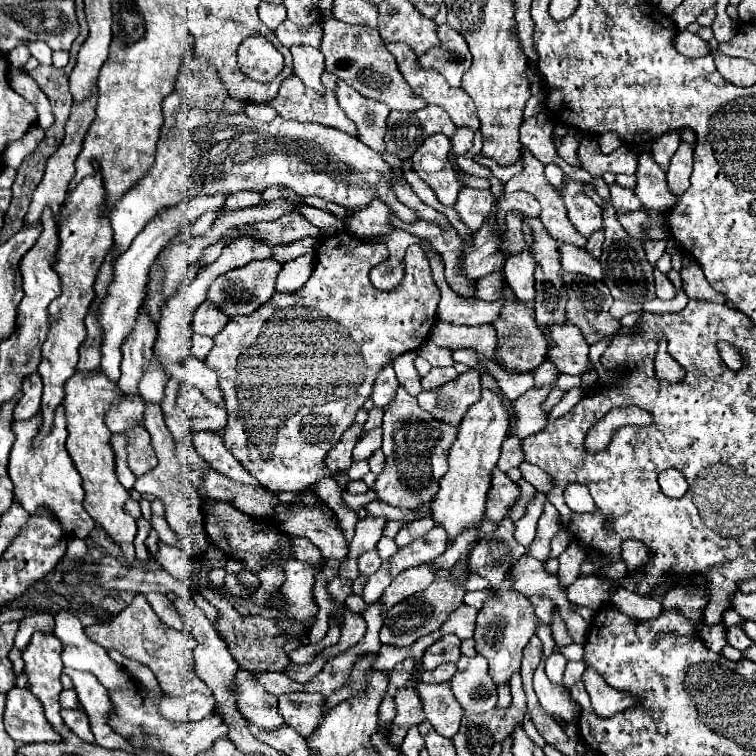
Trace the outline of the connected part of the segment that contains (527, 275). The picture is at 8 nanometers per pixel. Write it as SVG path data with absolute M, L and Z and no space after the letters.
M523 224L522 232L526 245L520 254L506 260L504 276L508 286L512 286L516 298L520 298L522 302L528 302L528 300L534 300L534 266L536 264L532 262L528 254L528 248L532 244L532 229L527 224Z

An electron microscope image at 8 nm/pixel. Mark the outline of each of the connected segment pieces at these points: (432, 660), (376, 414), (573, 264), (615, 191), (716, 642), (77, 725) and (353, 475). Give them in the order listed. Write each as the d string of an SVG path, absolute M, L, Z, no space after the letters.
M446 634L444 638L440 638L438 642L434 642L422 662L424 662L424 668L436 668L438 664L448 664L448 662L458 662L458 658L462 656L460 652L460 638L456 634Z
M372 408L370 412L368 412L368 420L366 420L366 424L364 424L364 428L362 428L362 432L366 434L368 430L372 430L372 428L376 428L376 426L380 426L380 418L382 418L382 408Z
M560 242L558 252L560 252L560 264L566 272L576 272L576 274L584 274L594 280L602 280L600 262L594 260L584 248Z
M618 184L610 186L610 202L612 202L612 206L614 206L614 210L616 210L618 216L642 210L642 204L636 198L636 194L632 190L628 190L628 188L618 186Z
M716 624L716 626L704 626L704 630L700 630L700 636L704 638L704 642L708 642L708 646L712 646L714 652L722 652L722 648L728 644L728 628L726 624Z
M64 708L64 710L62 710L62 720L64 720L64 722L66 722L66 726L68 726L70 730L74 730L82 740L92 742L92 732L90 732L88 718L86 718L86 714L84 714L84 712Z
M368 461L353 462L349 471L347 471L349 479L361 480L365 474L370 471Z

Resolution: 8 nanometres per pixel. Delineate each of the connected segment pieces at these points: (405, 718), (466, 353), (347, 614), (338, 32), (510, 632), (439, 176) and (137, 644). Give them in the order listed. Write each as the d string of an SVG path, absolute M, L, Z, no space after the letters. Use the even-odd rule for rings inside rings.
M416 662L416 668L414 668L414 676L412 680L408 682L408 686L400 688L396 692L396 716L390 724L390 730L388 730L388 742L396 748L400 748L402 740L404 740L404 734L408 732L410 726L414 724L420 724L426 720L426 714L422 710L422 702L420 702L420 696L418 696L418 680L420 680L420 672L422 672L422 662Z
M454 348L454 350L450 350L450 352L452 352L454 362L462 362L462 364L466 364L468 368L486 370L486 366L478 360L478 356L476 356L476 352L474 352L472 348Z
M345 604L342 605L344 606L344 626L342 626L338 644L334 644L334 654L340 654L350 646L354 646L366 632L366 622L362 615L350 612Z
M332 18L328 22L322 22L322 30L324 30L324 38L320 44L320 52L326 58L328 72L336 74L340 80L344 80L348 86L358 90L362 96L386 104L390 110L416 112L424 106L424 102L414 96L412 88L400 76L400 72L396 68L396 60L386 50L376 28L352 26L352 24Z
M506 574L506 580L496 588L500 592L500 598L494 600L490 598L482 610L478 612L478 622L476 622L476 650L488 660L490 666L490 676L496 686L504 686L510 682L512 674L520 672L520 662L522 662L522 650L528 644L530 636L534 634L536 628L536 614L532 610L532 604L528 602L526 596L518 596L512 590L510 574Z
M434 134L412 156L412 170L436 192L444 206L452 206L460 192L460 184L448 160L450 148L450 140L444 134Z
M136 594L132 604L128 608L124 608L120 614L108 618L108 620L96 622L92 626L86 626L84 632L88 638L92 638L96 644L104 646L106 650L114 648L120 654L124 654L126 658L148 666L154 672L154 676L166 696L184 696L194 690L194 692L200 692L200 694L212 698L212 690L194 672L192 650L196 648L196 640L190 636L190 632L160 626L160 618L148 606L148 602L142 594Z

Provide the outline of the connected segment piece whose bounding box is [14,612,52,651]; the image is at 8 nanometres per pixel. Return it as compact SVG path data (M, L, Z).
M48 612L42 614L30 614L26 618L22 618L20 628L16 632L14 638L14 646L20 651L24 650L29 644L34 632L42 632L42 634L50 634L52 632L52 618Z

